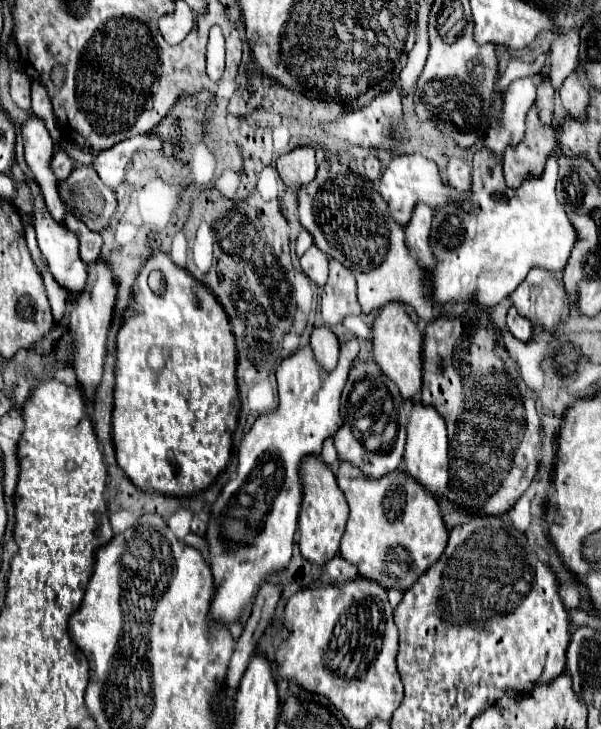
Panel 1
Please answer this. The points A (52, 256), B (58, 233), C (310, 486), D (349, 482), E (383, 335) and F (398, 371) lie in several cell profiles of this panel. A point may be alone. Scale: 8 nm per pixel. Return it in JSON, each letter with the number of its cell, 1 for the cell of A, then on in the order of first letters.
{"A":1,"B":1,"C":2,"D":3,"E":4,"F":4}

